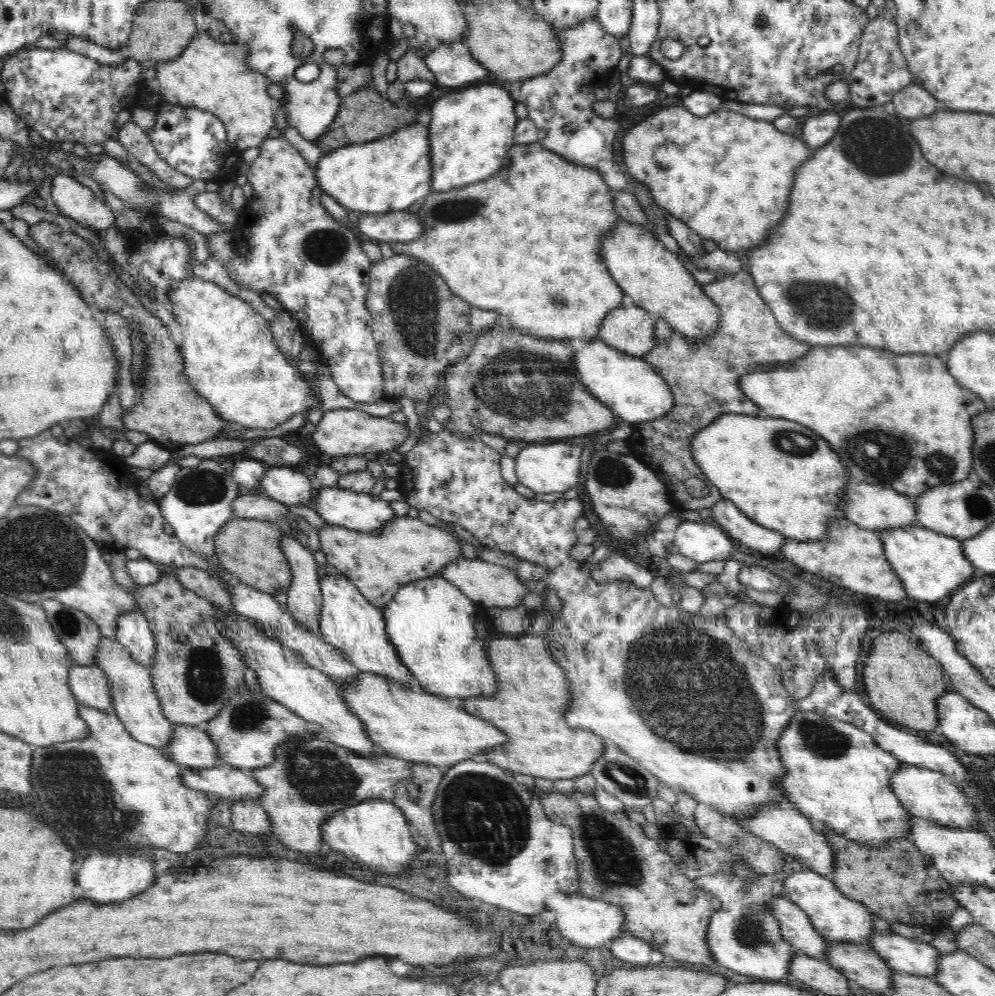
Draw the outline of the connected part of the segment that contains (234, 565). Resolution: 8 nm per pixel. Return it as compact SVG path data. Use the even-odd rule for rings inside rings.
M232 518L215 536L215 556L238 582L272 596L286 593L290 588L293 575L286 556L281 550L280 538L285 529L286 527L274 522Z

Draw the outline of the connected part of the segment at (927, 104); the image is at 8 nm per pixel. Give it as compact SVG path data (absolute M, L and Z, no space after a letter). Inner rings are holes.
M914 84L900 89L891 102L896 112L902 114L904 118L922 118L936 110L936 100L924 88L914 86Z

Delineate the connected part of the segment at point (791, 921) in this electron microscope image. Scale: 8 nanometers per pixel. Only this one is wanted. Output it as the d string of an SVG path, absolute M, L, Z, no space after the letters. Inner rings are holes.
M786 897L770 900L766 907L772 911L780 923L780 933L784 940L792 943L796 954L824 959L829 942L814 928L808 913Z

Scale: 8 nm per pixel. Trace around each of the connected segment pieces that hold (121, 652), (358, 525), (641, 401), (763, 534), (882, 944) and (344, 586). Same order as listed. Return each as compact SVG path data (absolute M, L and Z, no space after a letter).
M102 638L96 650L95 664L104 670L110 694L112 695L111 711L124 723L126 730L138 741L164 751L172 740L174 723L162 713L160 699L156 695L149 667L136 662L128 649L115 638Z
M315 486L314 491L316 491L316 502L312 504L312 508L330 525L343 526L356 532L372 534L372 532L380 530L386 522L392 522L397 516L391 503L383 500L379 495L360 494L338 486Z
M596 338L596 342L588 344L586 348L580 346L572 357L582 385L631 425L662 418L674 408L674 397L668 383L641 356L622 354L622 351L614 350Z
M726 498L710 506L710 510L713 524L722 527L738 544L746 544L747 547L759 552L780 552L788 539L782 533L752 521Z
M878 931L866 942L896 973L933 978L940 968L940 951L930 943L902 937L893 932L879 934Z
M327 576L319 583L323 598L322 615L318 618L321 637L335 646L357 669L384 676L409 688L413 674L400 660L396 647L388 639L383 608L373 606L344 576Z

